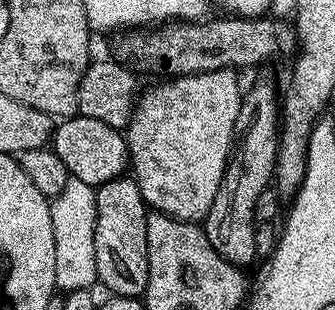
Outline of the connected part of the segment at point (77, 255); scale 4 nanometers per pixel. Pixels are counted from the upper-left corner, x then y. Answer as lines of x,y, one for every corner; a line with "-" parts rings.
71,178
57,197
50,199
55,245
55,289
59,292
91,290
96,285
95,225
97,224
96,187

